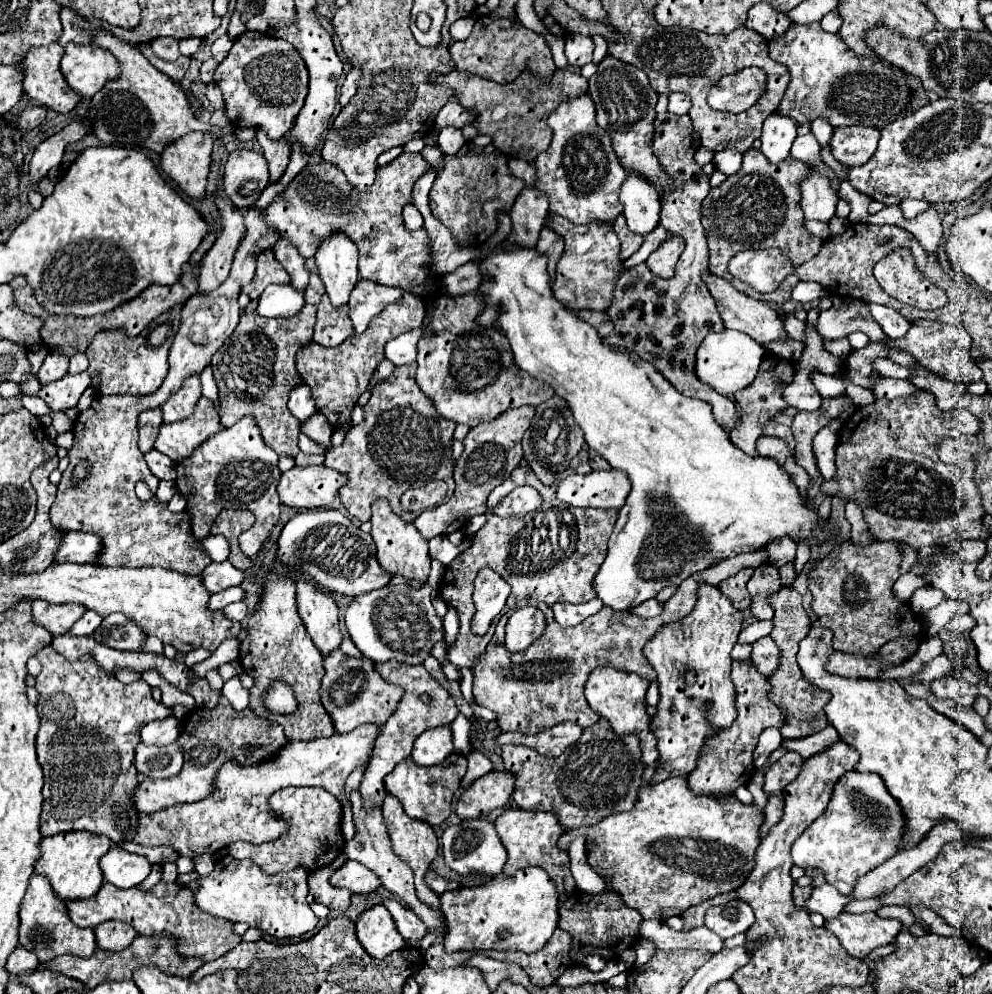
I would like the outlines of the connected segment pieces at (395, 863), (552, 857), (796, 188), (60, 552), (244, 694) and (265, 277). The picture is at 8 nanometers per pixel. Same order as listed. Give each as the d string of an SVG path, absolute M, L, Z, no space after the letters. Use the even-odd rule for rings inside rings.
M354 791L350 795L350 803L352 803L352 811L354 811L354 825L356 825L356 835L352 841L346 843L344 851L348 855L348 859L354 859L354 861L360 861L362 865L366 865L368 869L372 869L380 879L382 879L382 885L396 893L398 897L402 897L414 913L418 913L418 917L422 917L422 921L426 923L428 931L438 931L442 927L442 921L438 921L438 915L424 903L420 903L416 899L416 891L414 891L414 873L412 869L396 857L396 853L392 853L390 849L390 839L388 839L388 833L386 833L386 825L384 825L384 819L382 819L382 813L366 813L362 809L362 799L360 799L360 793Z
M510 807L494 819L494 827L496 827L496 833L498 833L502 845L508 851L508 861L502 871L504 875L514 875L520 869L536 865L536 867L542 867L554 881L554 885L560 893L560 897L558 897L560 903L564 903L574 893L576 885L574 885L574 877L570 873L570 857L566 851L556 849L556 841L564 829L560 827L560 823L554 815L542 813L542 811L524 811L524 809Z
M748 149L744 153L742 169L734 177L728 177L720 187L710 189L706 201L702 203L702 225L708 239L710 271L714 275L734 283L738 291L764 303L782 307L790 299L792 289L800 283L796 275L788 275L782 281L780 289L776 289L774 293L762 295L748 285L742 285L742 281L734 281L734 277L730 277L730 273L726 271L726 263L734 253L742 249L778 247L794 267L800 267L820 251L822 239L810 235L804 229L804 215L800 207L800 183L808 177L808 173L808 165L794 157L788 157L782 163L770 163L760 149Z
M66 533L54 551L52 563L96 563L98 553L98 537L90 533Z
M232 677L230 681L224 683L222 695L230 701L230 705L232 705L236 711L242 711L242 709L248 707L248 689L244 689L244 687L240 685L240 679L238 679L238 677Z
M266 249L256 255L256 275L248 285L242 287L242 293L250 295L250 297L258 297L262 293L262 289L266 289L266 285L272 285L272 283L288 285L290 277L284 273L282 265L276 261L274 251Z

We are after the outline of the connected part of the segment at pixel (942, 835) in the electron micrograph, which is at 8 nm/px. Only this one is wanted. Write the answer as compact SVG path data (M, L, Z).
M942 819L942 821L938 821L938 823L940 823L940 825L938 825L938 827L932 827L932 831L926 833L926 837L924 837L920 843L914 845L914 847L910 847L910 849L900 851L898 855L894 855L894 857L891 857L888 861L884 861L882 865L878 865L878 867L876 867L874 871L870 871L868 875L860 877L860 879L858 879L858 885L856 885L856 889L854 889L854 895L860 897L860 899L870 899L870 897L878 897L878 895L882 895L882 893L894 889L894 885L898 885L900 881L904 881L916 870L930 861L935 860L935 858L940 855L940 851L942 851L942 847L944 847L946 843L952 843L952 841L960 839L960 825L958 825L954 819Z

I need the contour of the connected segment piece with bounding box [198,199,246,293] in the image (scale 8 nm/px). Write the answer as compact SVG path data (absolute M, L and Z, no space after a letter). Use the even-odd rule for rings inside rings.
M216 199L216 205L222 213L222 231L214 247L202 259L202 269L198 277L198 293L210 293L224 283L224 279L230 273L234 253L246 237L242 211L224 203L222 199Z

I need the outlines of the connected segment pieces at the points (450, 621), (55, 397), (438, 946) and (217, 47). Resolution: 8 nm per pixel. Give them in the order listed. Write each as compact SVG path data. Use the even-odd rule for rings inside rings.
M448 609L446 617L444 617L444 631L446 631L446 649L450 649L450 645L456 641L456 635L458 635L458 627L456 627L456 619L458 619L458 613L454 609Z
M86 371L78 375L64 375L62 379L42 387L40 397L48 403L52 411L62 411L76 407L80 395L88 389L88 385L90 385L90 377Z
M442 935L438 939L438 943L434 943L432 947L428 948L425 952L425 963L432 969L447 969L458 966L458 963L468 961L472 955L476 953L452 953L447 954L444 950L444 938Z
M228 35L216 39L216 41L212 43L212 59L216 59L218 63L224 61L226 55L228 55L228 51L230 51L230 47L232 47L232 43L234 43L234 41L232 41Z

